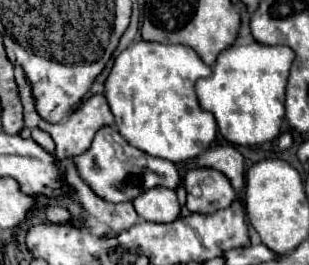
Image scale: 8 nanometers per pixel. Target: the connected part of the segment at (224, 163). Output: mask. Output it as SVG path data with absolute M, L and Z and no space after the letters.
M231 144L209 148L199 158L191 158L189 162L181 162L177 166L183 170L193 170L193 168L197 168L197 162L201 168L213 168L213 170L223 172L231 180L231 184L237 192L243 188L243 182L245 182L243 156Z

